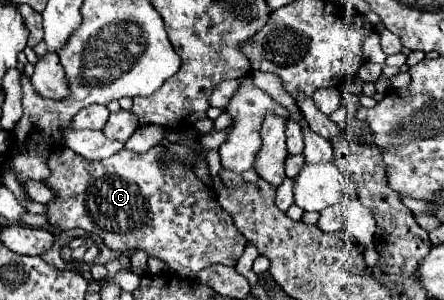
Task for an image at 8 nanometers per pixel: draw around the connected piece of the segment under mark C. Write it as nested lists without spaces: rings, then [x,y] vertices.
[[[152,147],[146,153],[132,153],[128,149],[122,149],[108,159],[86,161],[86,167],[82,167],[86,175],[78,175],[78,155],[66,157],[64,173],[64,151],[56,151],[56,155],[48,157],[48,169],[52,169],[52,175],[48,177],[46,187],[54,193],[54,197],[46,203],[48,223],[62,231],[74,227],[90,231],[102,237],[106,247],[112,251],[142,249],[150,257],[162,259],[176,275],[188,279],[194,279],[200,269],[206,269],[210,265],[234,267],[246,245],[244,235],[234,227],[232,217],[220,207],[220,203],[212,195],[212,189],[202,183],[196,173],[178,163],[172,163],[168,167],[158,165],[158,157],[162,155],[162,151],[162,147]]]

